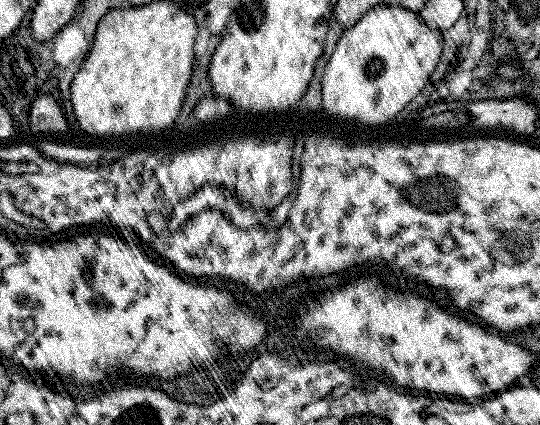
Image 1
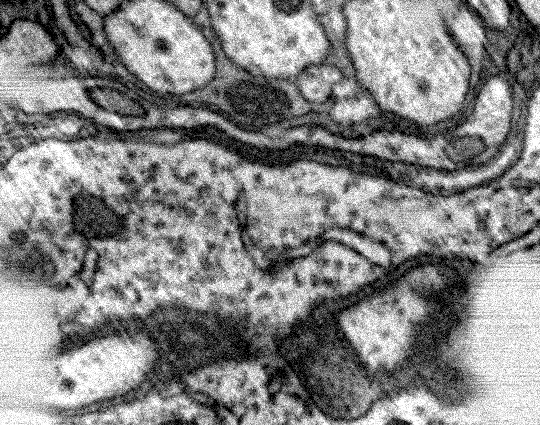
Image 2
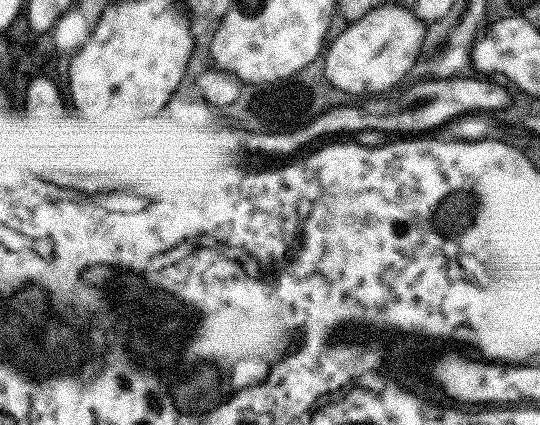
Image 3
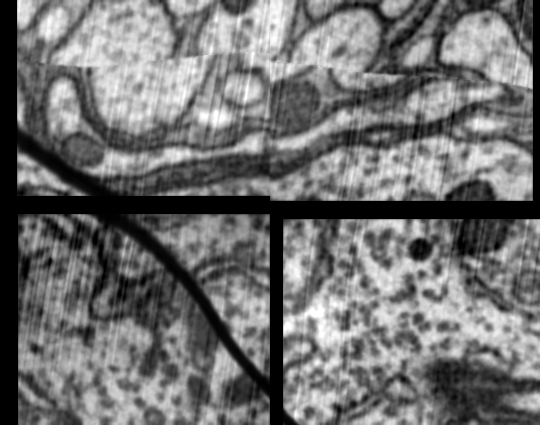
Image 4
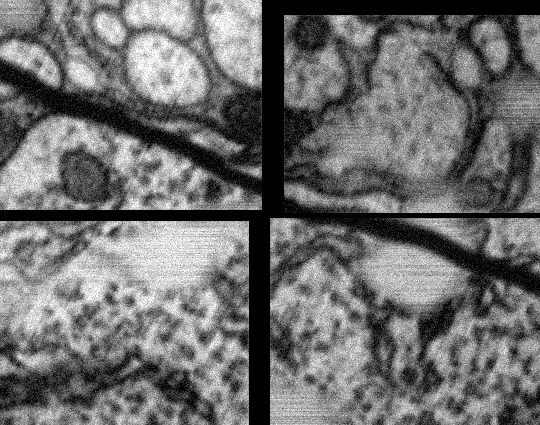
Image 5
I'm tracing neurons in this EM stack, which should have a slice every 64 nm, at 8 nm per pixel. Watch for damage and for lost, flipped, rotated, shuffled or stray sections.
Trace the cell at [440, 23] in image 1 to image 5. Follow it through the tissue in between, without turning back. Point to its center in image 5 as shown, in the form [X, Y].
[107, 24]

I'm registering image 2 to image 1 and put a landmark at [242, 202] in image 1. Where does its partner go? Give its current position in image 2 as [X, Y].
[299, 236]

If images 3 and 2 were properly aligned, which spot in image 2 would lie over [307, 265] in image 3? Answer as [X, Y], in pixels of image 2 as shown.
[232, 265]

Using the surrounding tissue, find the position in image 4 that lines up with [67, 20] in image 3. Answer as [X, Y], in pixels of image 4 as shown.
[50, 13]

